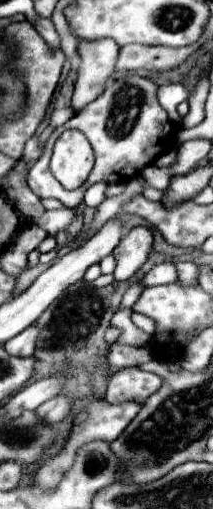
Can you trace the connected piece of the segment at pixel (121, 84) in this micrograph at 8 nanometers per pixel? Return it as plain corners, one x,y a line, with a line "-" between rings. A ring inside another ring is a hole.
141,75
119,77
113,83
109,83
107,89
95,101
85,105
81,111
75,113
73,119
69,119
65,125
61,125
53,131
53,135
45,143
43,155
29,169
29,187
39,197
55,197
65,207
77,207
83,201
85,191
93,183
97,183
97,181
121,183
121,181
129,181
129,179
137,177
147,165
151,165
165,151
165,141
173,135
173,129
175,127
169,121
167,111
159,105
157,85
151,79
141,77
-
65,129
83,131
95,151
93,171
91,171
89,179
77,191
64,189
53,177
49,168
55,141

